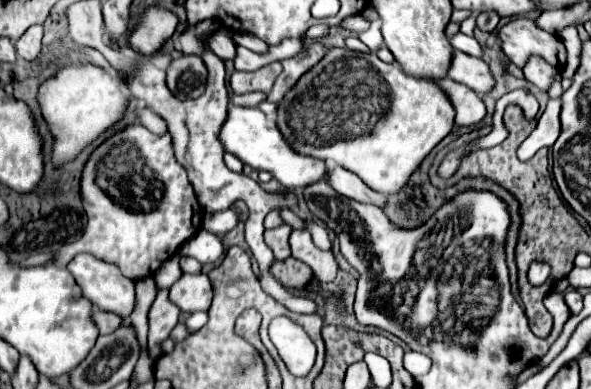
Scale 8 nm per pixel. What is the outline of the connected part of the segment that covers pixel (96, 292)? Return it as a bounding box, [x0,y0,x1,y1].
[66,253,134,317]

